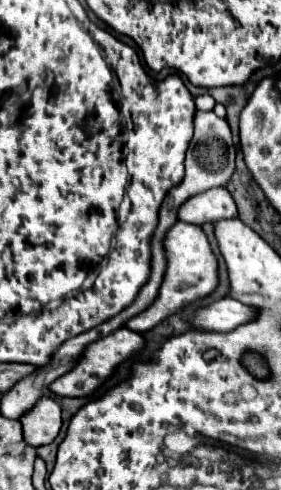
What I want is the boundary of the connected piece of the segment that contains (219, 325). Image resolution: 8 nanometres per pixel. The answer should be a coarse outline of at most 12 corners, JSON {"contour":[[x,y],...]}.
{"contour":[[224,297],[194,311],[190,325],[228,333],[256,311]]}

